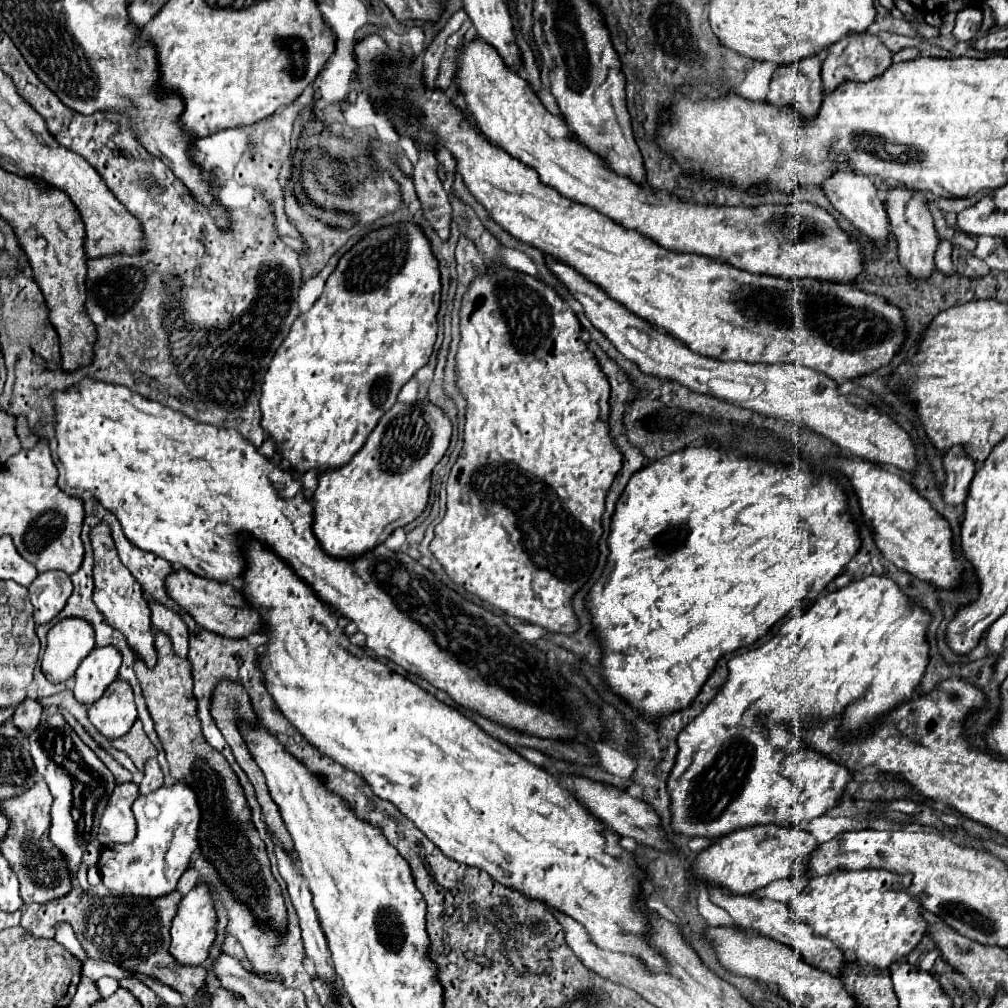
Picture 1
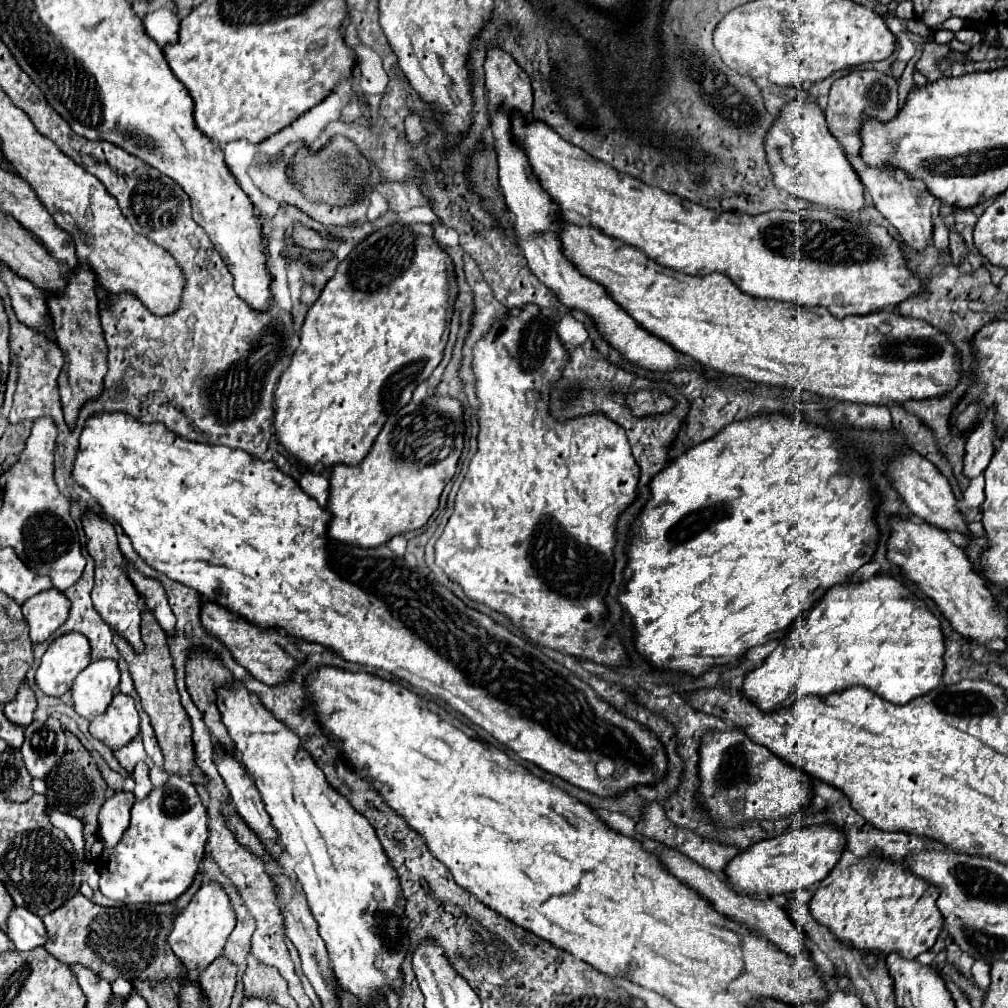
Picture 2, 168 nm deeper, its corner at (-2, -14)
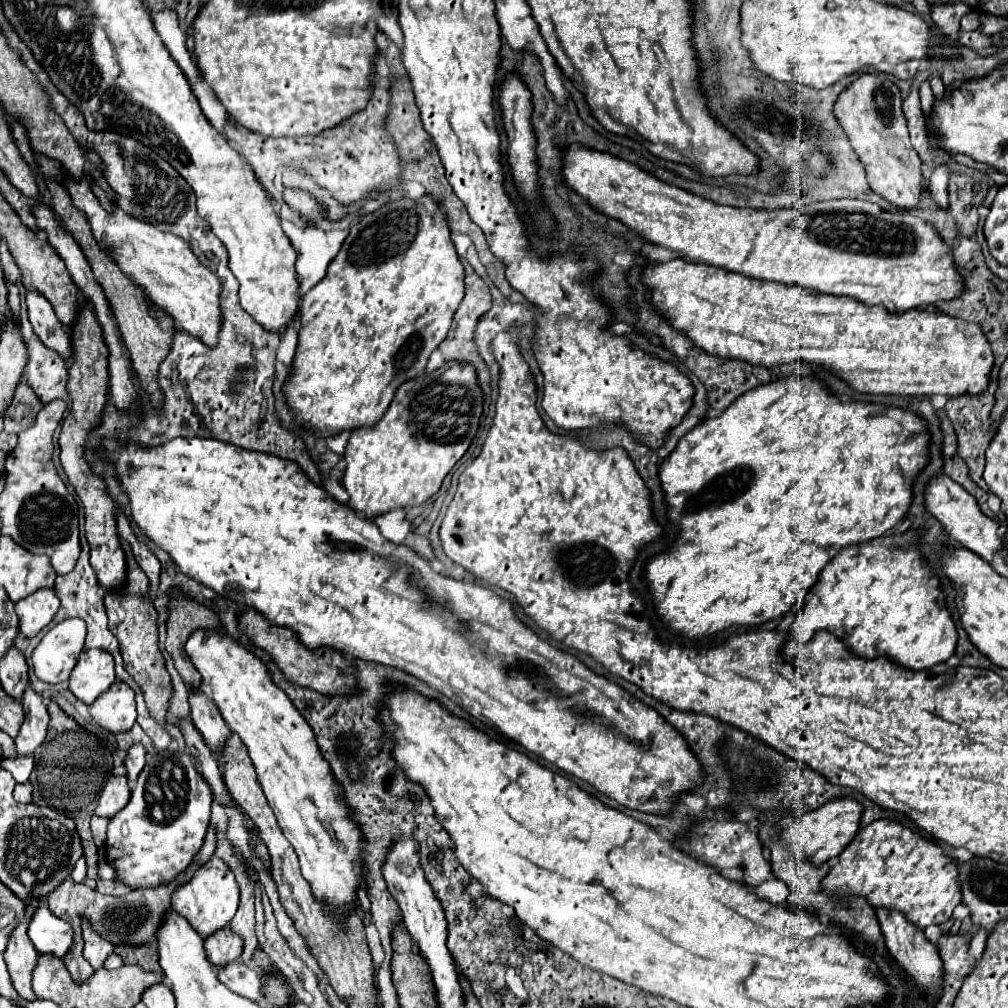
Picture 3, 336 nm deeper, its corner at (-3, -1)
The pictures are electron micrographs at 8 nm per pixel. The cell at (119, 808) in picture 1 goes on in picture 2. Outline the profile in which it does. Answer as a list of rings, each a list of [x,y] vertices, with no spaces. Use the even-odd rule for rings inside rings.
[[[118,792],[104,802],[98,814],[98,834],[106,848],[114,848],[130,824],[130,808],[134,804],[132,792]]]

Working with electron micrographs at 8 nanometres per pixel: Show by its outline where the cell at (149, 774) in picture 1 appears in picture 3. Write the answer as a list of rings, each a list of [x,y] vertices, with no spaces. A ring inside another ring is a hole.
[[[135,743],[131,745],[129,749],[129,755],[125,759],[125,767],[127,767],[127,779],[129,779],[129,785],[133,787],[133,783],[137,783],[137,775],[143,771],[145,767],[145,747],[141,743]]]

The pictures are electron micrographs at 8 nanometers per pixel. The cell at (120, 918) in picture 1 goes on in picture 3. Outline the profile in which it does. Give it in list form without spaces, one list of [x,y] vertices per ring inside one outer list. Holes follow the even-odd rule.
[[[213,829],[207,831],[205,843],[201,847],[201,851],[195,855],[193,863],[181,873],[177,875],[171,883],[155,887],[155,889],[133,889],[127,895],[121,897],[109,897],[109,895],[101,895],[99,891],[83,885],[83,883],[75,883],[73,879],[67,879],[65,883],[61,883],[61,887],[57,887],[57,891],[53,891],[47,897],[49,903],[49,911],[59,917],[65,919],[67,923],[73,923],[73,951],[69,951],[69,955],[65,955],[65,965],[71,971],[71,976],[77,983],[84,983],[94,973],[93,968],[87,960],[83,957],[83,935],[81,935],[81,921],[87,919],[89,925],[93,927],[93,931],[97,931],[97,935],[101,935],[103,939],[109,939],[109,943],[113,943],[115,947],[119,943],[129,943],[129,945],[141,945],[141,943],[151,943],[157,937],[157,929],[159,923],[163,923],[165,913],[171,907],[171,893],[181,887],[181,883],[187,883],[193,873],[197,871],[197,867],[205,865],[211,855],[215,853],[215,833]]]

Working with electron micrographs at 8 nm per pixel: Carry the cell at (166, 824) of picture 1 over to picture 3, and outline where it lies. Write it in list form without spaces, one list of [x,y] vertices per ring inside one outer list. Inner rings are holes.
[[[163,751],[147,761],[145,769],[139,775],[137,785],[131,791],[129,803],[109,819],[107,829],[107,863],[115,869],[117,883],[123,883],[131,889],[139,887],[159,887],[169,883],[173,877],[183,873],[189,863],[193,861],[193,855],[203,845],[207,827],[209,827],[209,813],[211,813],[211,789],[205,783],[205,779],[197,773],[191,755],[187,753],[169,753]],[[151,815],[175,815],[169,821],[157,823]]]

